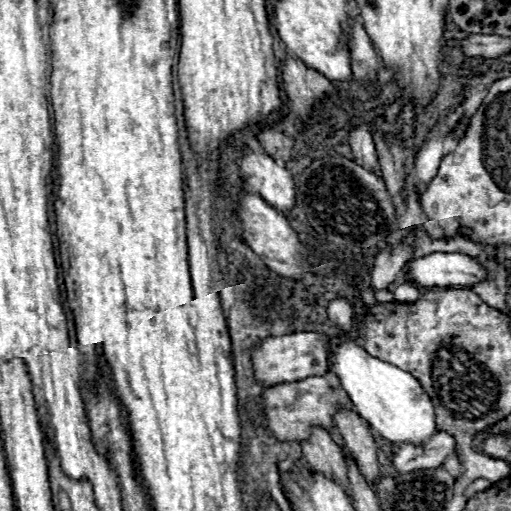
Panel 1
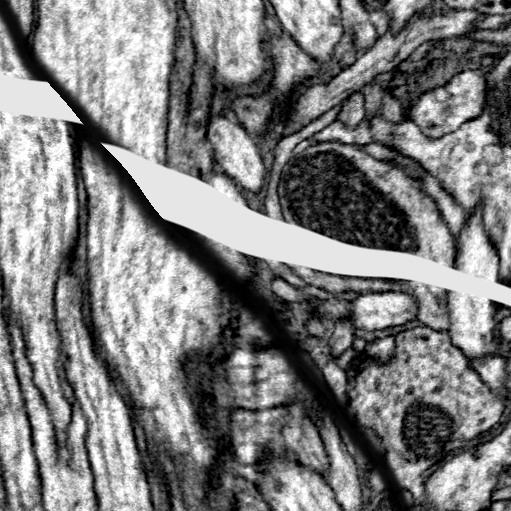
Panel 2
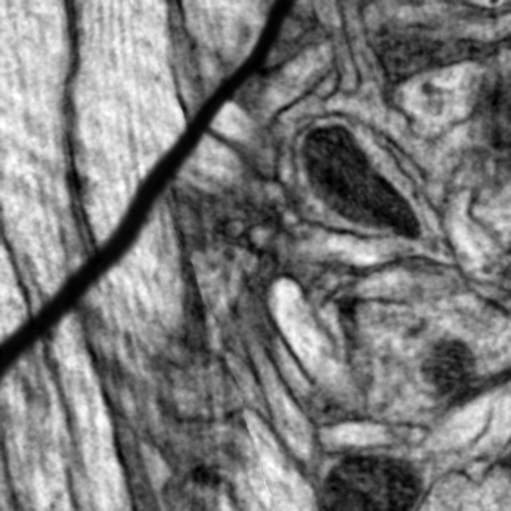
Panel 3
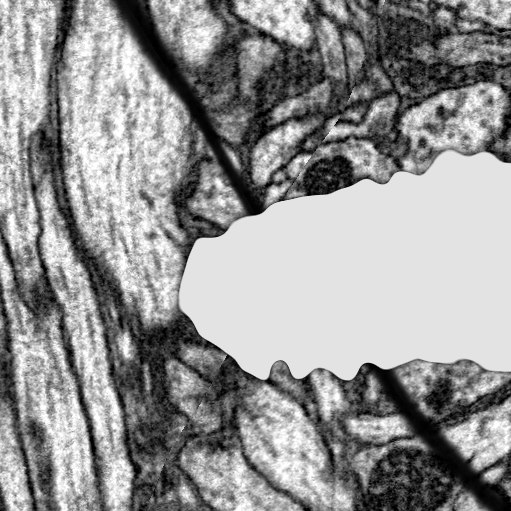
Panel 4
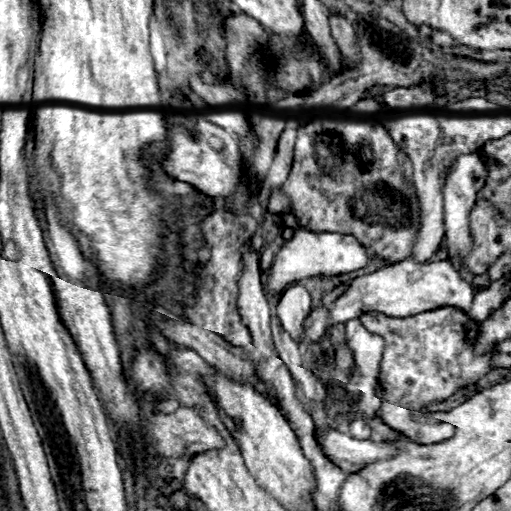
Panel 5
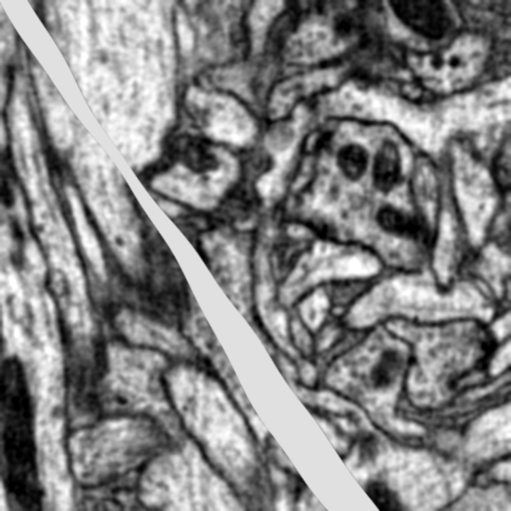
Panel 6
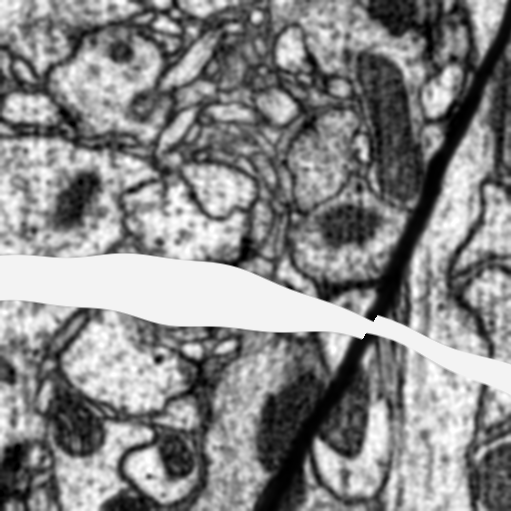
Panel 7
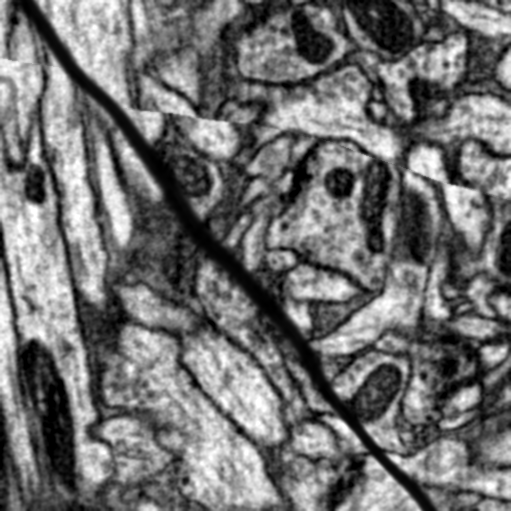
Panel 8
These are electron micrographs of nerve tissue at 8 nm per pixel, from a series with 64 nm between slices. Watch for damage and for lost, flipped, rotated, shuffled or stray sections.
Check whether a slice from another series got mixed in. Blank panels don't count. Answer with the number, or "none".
7

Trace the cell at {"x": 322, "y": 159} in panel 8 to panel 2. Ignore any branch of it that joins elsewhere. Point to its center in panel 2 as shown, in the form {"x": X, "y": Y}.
{"x": 336, "y": 204}

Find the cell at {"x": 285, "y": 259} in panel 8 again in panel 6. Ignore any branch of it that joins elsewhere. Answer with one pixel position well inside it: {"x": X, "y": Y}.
{"x": 296, "y": 232}

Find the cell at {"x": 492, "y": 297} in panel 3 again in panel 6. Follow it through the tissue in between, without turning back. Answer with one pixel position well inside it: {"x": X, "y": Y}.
{"x": 414, "y": 294}

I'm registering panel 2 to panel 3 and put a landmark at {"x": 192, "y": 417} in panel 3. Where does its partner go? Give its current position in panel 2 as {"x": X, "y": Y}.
{"x": 209, "y": 408}

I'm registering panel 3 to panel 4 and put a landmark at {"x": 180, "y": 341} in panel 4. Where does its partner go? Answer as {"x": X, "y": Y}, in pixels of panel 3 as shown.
{"x": 166, "y": 338}

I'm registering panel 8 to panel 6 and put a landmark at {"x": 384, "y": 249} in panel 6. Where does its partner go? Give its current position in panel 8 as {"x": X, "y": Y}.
{"x": 374, "y": 274}

